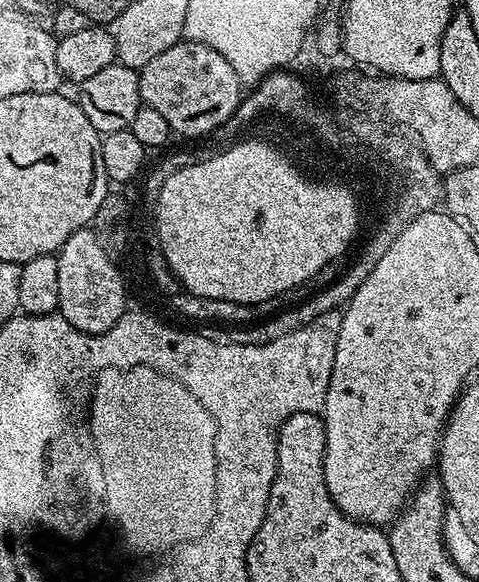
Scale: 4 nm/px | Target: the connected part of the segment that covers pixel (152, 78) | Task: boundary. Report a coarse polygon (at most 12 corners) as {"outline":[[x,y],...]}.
{"outline":[[182,39],[139,69],[144,107],[205,136],[243,99],[231,62]]}

